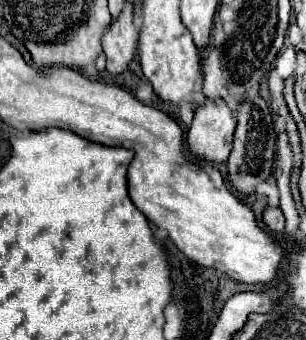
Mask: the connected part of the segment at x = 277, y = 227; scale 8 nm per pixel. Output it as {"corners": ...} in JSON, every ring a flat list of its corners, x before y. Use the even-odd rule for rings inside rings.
{"corners":[[266,208,262,214,262,222,272,230,272,232,282,232,284,230,284,216,280,208]]}

